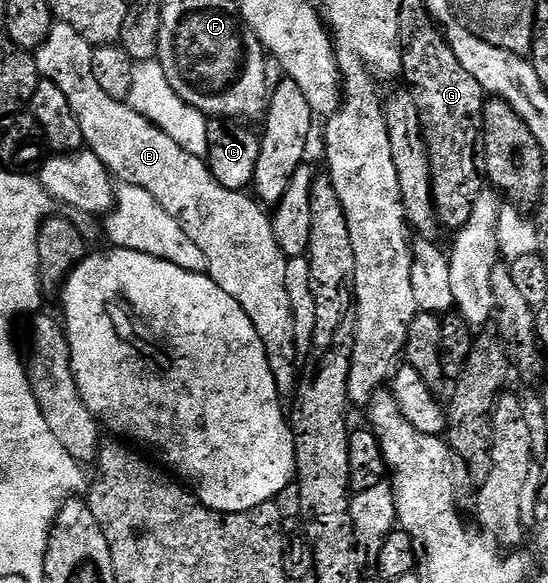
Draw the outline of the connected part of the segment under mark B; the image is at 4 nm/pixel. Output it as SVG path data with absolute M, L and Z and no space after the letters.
M56 22L53 23L46 42L36 49L34 55L41 77L54 82L54 86L60 87L62 94L66 94L70 110L74 110L74 118L78 118L78 126L82 126L85 145L107 166L109 173L117 181L151 194L158 206L162 206L162 210L166 210L166 214L170 214L180 223L182 230L186 230L190 242L194 242L194 246L198 246L198 250L206 254L207 275L211 276L215 284L222 286L222 290L226 290L226 294L230 294L230 298L234 298L234 302L238 302L238 306L246 310L250 322L254 322L254 330L258 330L258 338L262 338L262 346L270 362L270 374L274 374L274 382L281 397L295 397L298 387L298 349L294 338L290 296L286 294L286 266L289 257L284 255L274 238L272 216L264 213L267 211L247 191L226 190L226 186L213 178L207 163L201 157L182 150L178 142L174 142L157 124L150 123L145 116L135 112L131 104L110 98L110 94L103 92L102 86L98 86L94 79L92 50L93 45L82 38L82 34L74 30L74 26Z

